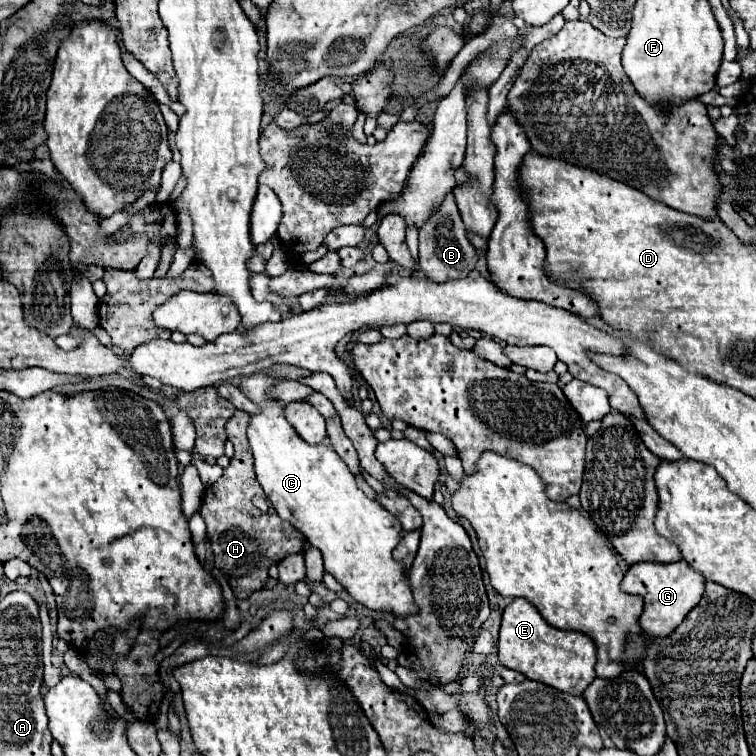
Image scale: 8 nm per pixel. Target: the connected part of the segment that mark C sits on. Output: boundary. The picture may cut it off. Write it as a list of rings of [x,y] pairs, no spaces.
[[[241,377],[241,391],[259,403],[261,413],[251,417],[247,437],[255,457],[257,479],[281,519],[295,525],[305,539],[323,553],[325,571],[334,576],[347,593],[371,611],[409,617],[419,611],[407,581],[403,563],[393,559],[393,549],[403,537],[397,517],[369,499],[355,483],[343,459],[321,445],[309,445],[295,435],[283,419],[283,407],[267,397],[275,377]]]

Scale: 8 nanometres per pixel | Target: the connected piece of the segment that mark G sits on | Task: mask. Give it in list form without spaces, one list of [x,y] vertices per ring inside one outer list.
[[[685,561],[633,563],[621,581],[621,589],[625,593],[635,593],[635,595],[641,595],[645,599],[645,609],[643,609],[643,615],[639,619],[645,635],[629,637],[627,649],[625,649],[625,665],[631,667],[633,663],[643,661],[643,655],[655,637],[671,633],[671,629],[675,629],[687,617],[687,611],[691,607],[695,607],[695,603],[699,603],[699,599],[705,591],[705,579],[695,569],[691,569],[691,565]]]

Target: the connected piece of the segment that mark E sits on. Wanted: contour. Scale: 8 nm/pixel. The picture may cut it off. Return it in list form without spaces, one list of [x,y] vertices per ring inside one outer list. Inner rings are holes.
[[[513,599],[513,603],[505,607],[497,649],[503,667],[515,669],[531,681],[541,681],[565,693],[581,695],[595,679],[595,643],[579,631],[551,627],[527,599]]]

